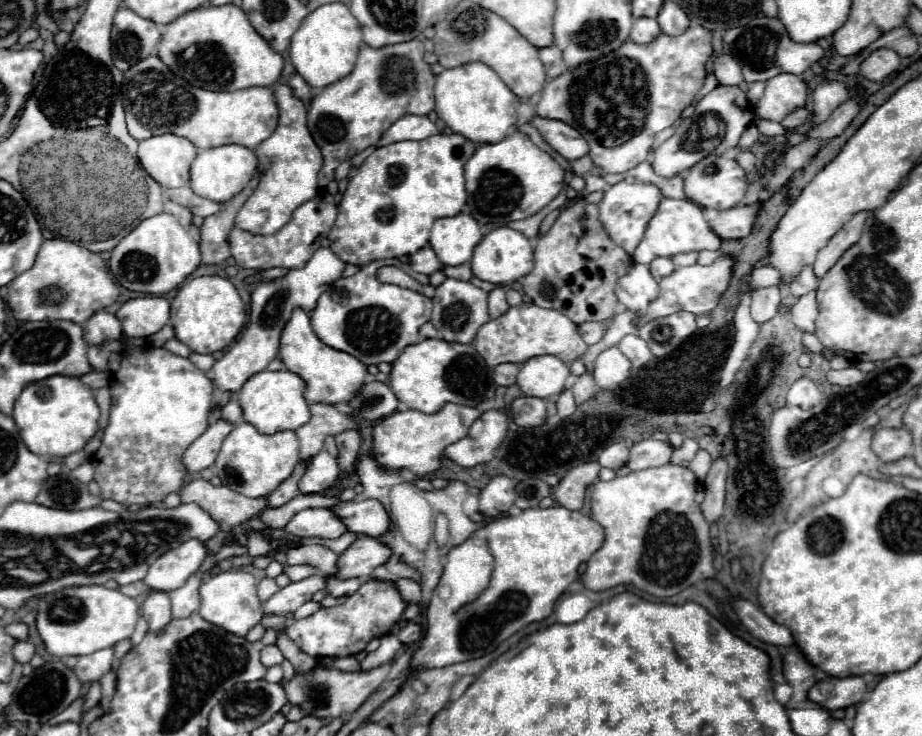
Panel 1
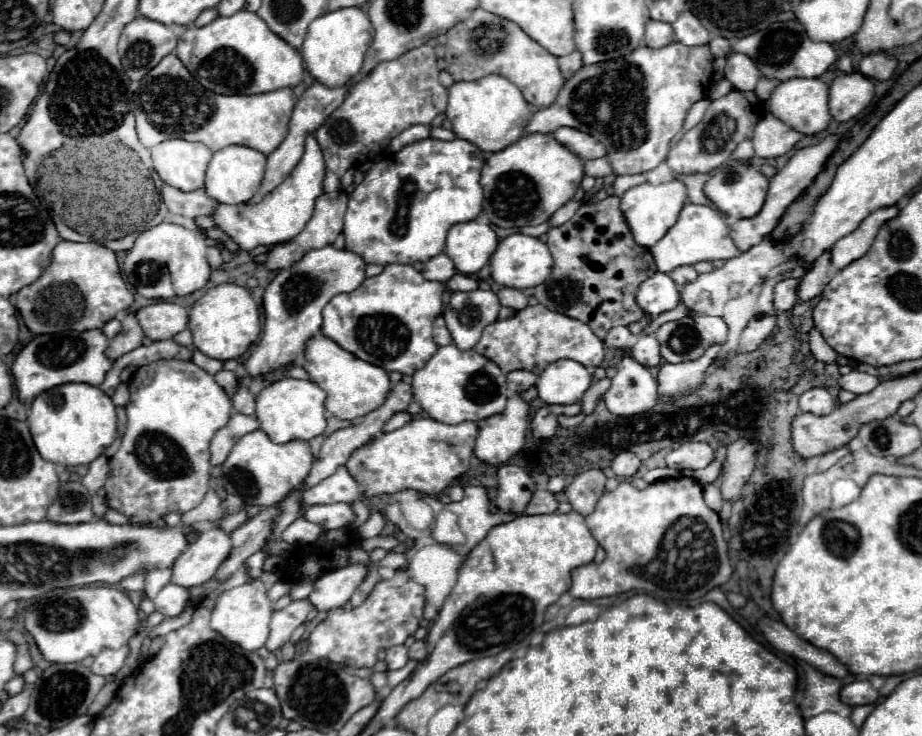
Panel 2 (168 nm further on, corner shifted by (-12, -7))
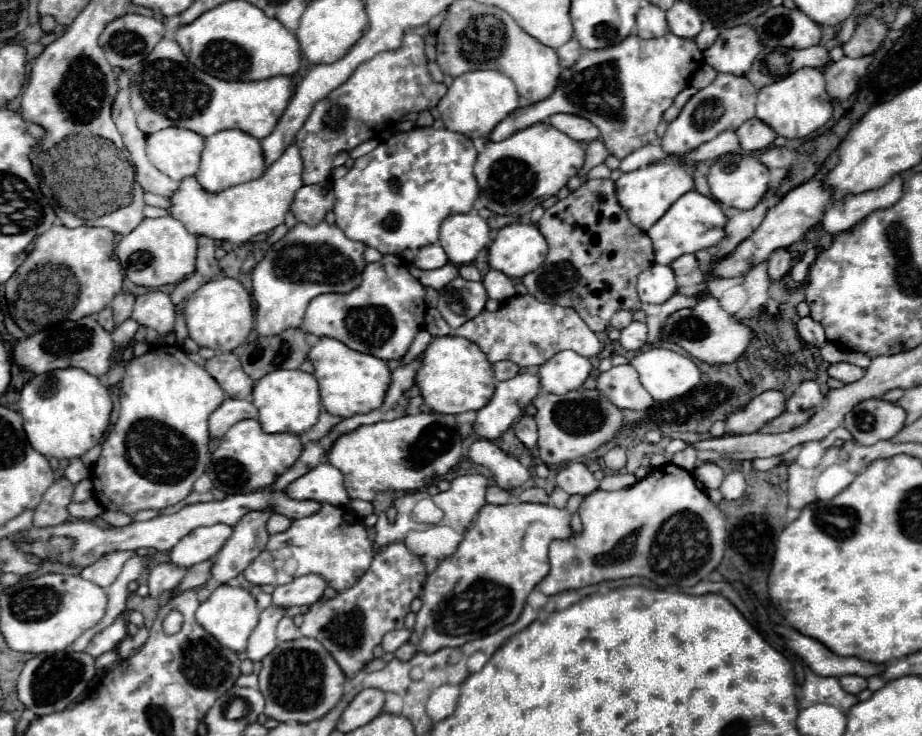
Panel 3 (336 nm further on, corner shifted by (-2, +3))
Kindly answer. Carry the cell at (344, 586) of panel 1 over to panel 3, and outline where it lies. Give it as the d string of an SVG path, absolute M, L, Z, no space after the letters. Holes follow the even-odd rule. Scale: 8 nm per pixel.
M322 502L316 514L292 520L286 532L268 538L266 548L244 570L244 578L260 586L282 586L288 584L288 578L318 574L328 582L330 588L338 592L350 588L368 570L374 548L368 540L364 520L348 512L352 510L348 510L346 506L332 506L328 502Z

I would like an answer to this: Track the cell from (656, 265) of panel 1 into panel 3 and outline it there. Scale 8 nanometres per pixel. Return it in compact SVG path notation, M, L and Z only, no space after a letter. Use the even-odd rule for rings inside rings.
M684 254L678 260L674 260L670 266L672 266L674 274L690 274L698 268L698 260L694 254Z

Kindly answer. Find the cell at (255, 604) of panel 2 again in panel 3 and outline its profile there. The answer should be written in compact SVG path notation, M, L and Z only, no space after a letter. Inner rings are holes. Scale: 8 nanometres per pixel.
M228 584L218 586L212 592L212 596L200 604L196 612L196 620L200 622L200 626L204 626L204 630L208 630L208 634L212 634L222 646L228 646L234 652L246 650L246 642L252 630L256 628L258 618L260 618L260 610L256 606L254 596L244 588L232 588Z

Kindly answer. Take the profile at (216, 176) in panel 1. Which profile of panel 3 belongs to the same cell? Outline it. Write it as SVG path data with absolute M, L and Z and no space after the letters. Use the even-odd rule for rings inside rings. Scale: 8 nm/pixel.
M234 128L234 130L216 132L206 138L206 148L202 152L200 170L196 172L196 180L208 192L220 192L230 186L238 186L238 184L260 178L264 170L266 170L266 164L264 164L264 154L260 150L260 140Z

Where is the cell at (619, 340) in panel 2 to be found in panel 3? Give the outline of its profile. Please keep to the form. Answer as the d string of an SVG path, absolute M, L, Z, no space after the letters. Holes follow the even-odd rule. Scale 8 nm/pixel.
M618 310L614 316L612 316L612 320L610 320L610 324L614 326L614 328L624 328L624 326L628 326L630 322L632 322L634 318L632 318L632 312L630 310Z

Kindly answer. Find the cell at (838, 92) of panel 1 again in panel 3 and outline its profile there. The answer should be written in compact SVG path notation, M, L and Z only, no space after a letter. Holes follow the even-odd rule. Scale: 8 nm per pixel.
M844 56L842 60L832 62L824 72L828 94L840 102L846 100L850 94L854 94L860 79L868 73L870 62L872 62L872 56L864 56L864 58Z

